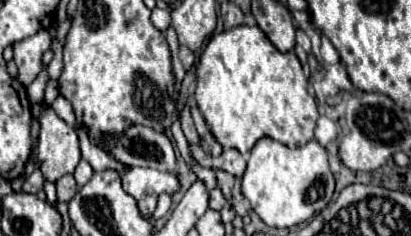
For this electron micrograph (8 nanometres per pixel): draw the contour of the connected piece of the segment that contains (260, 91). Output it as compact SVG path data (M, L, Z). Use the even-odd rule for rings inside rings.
M239 25L231 31L215 33L203 49L199 63L195 65L195 77L197 107L203 113L205 123L209 125L215 139L223 145L223 149L237 149L239 153L249 153L261 137L271 137L287 147L301 147L313 139L319 113L315 99L307 91L309 81L303 75L303 67L293 51L277 51L277 47L267 39L267 35L259 27Z

